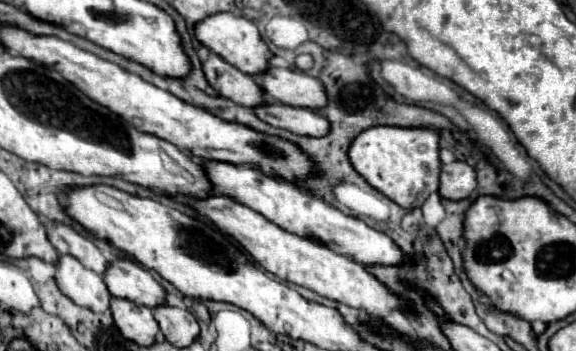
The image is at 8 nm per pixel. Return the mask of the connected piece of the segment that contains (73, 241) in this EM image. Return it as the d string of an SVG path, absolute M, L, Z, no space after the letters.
M47 224L47 236L59 254L69 254L77 258L85 268L103 274L109 266L109 260L101 250L89 240L65 224Z

